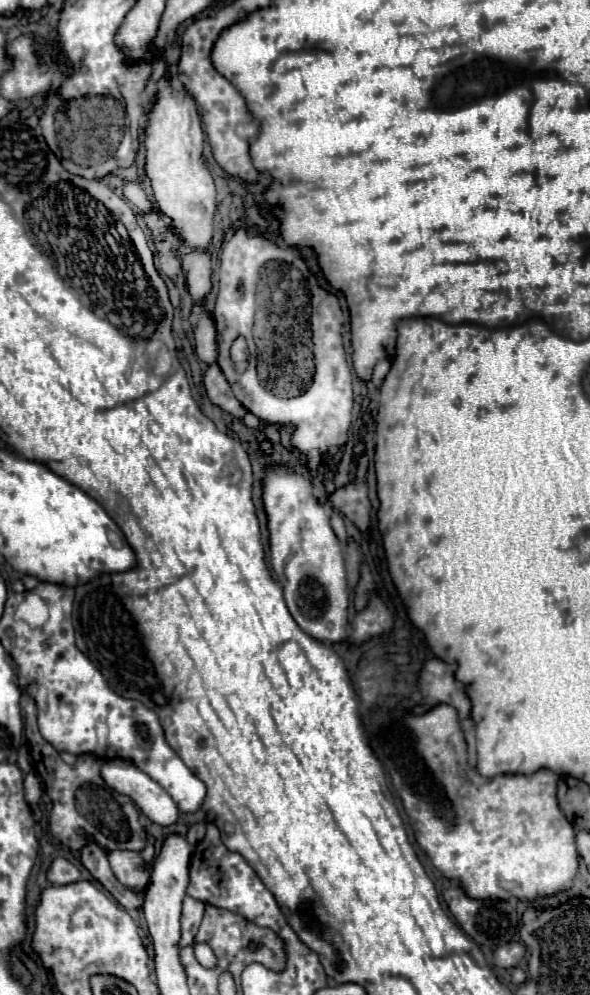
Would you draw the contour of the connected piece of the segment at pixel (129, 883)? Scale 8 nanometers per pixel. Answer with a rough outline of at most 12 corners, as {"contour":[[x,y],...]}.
{"contour":[[155,837],[141,851],[109,851],[115,877],[143,891],[155,859]]}

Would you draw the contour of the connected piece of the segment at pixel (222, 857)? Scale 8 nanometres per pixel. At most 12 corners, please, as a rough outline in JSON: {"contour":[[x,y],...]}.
{"contour":[[207,827],[187,895],[291,931],[269,889]]}

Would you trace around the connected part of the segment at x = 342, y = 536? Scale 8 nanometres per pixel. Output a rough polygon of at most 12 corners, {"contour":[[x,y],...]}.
{"contour":[[333,510],[330,524],[341,542],[346,542],[347,532],[340,513]]}

